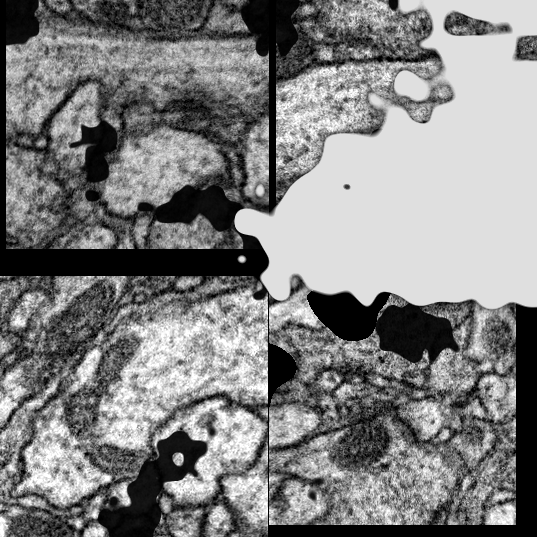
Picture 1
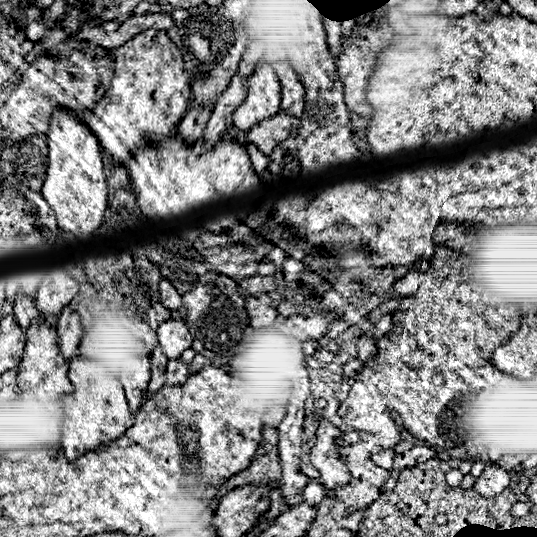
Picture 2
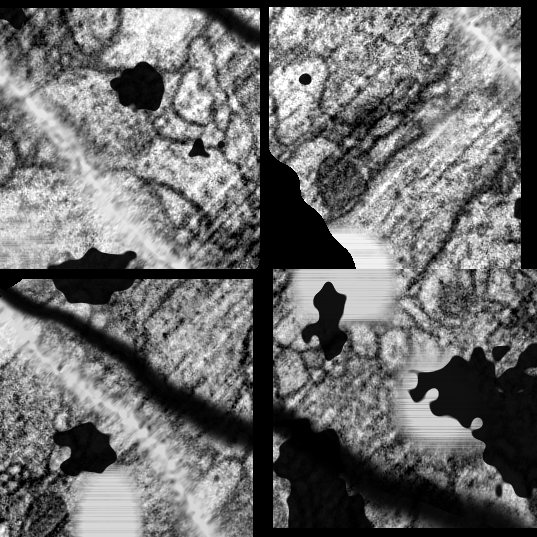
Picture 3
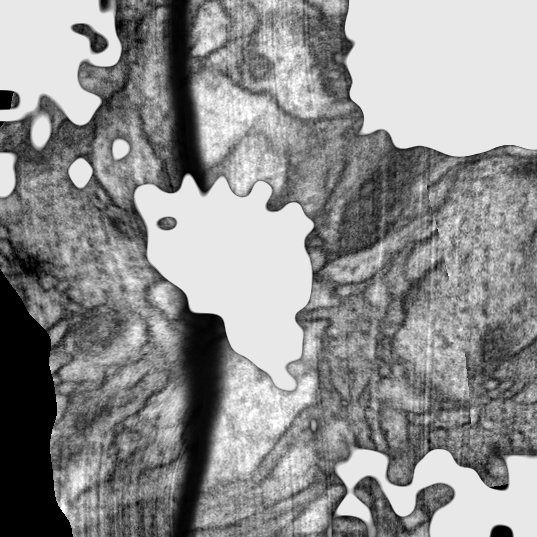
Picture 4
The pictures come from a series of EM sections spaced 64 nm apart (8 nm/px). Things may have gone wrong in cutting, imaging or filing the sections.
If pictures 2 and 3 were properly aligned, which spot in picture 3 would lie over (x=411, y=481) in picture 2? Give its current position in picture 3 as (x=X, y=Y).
(x=45, y=438)

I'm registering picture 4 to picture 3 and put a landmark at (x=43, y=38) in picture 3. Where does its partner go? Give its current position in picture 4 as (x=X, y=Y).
(x=317, y=161)

